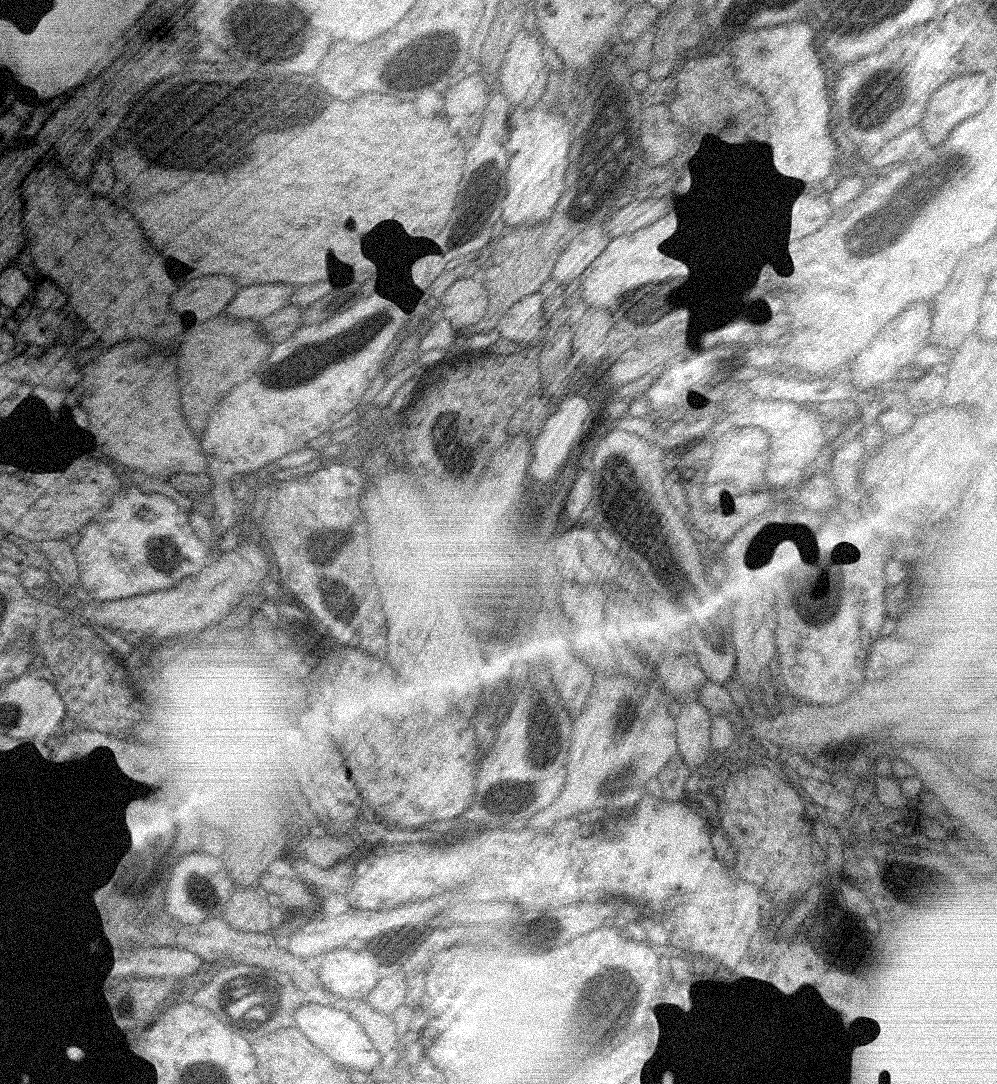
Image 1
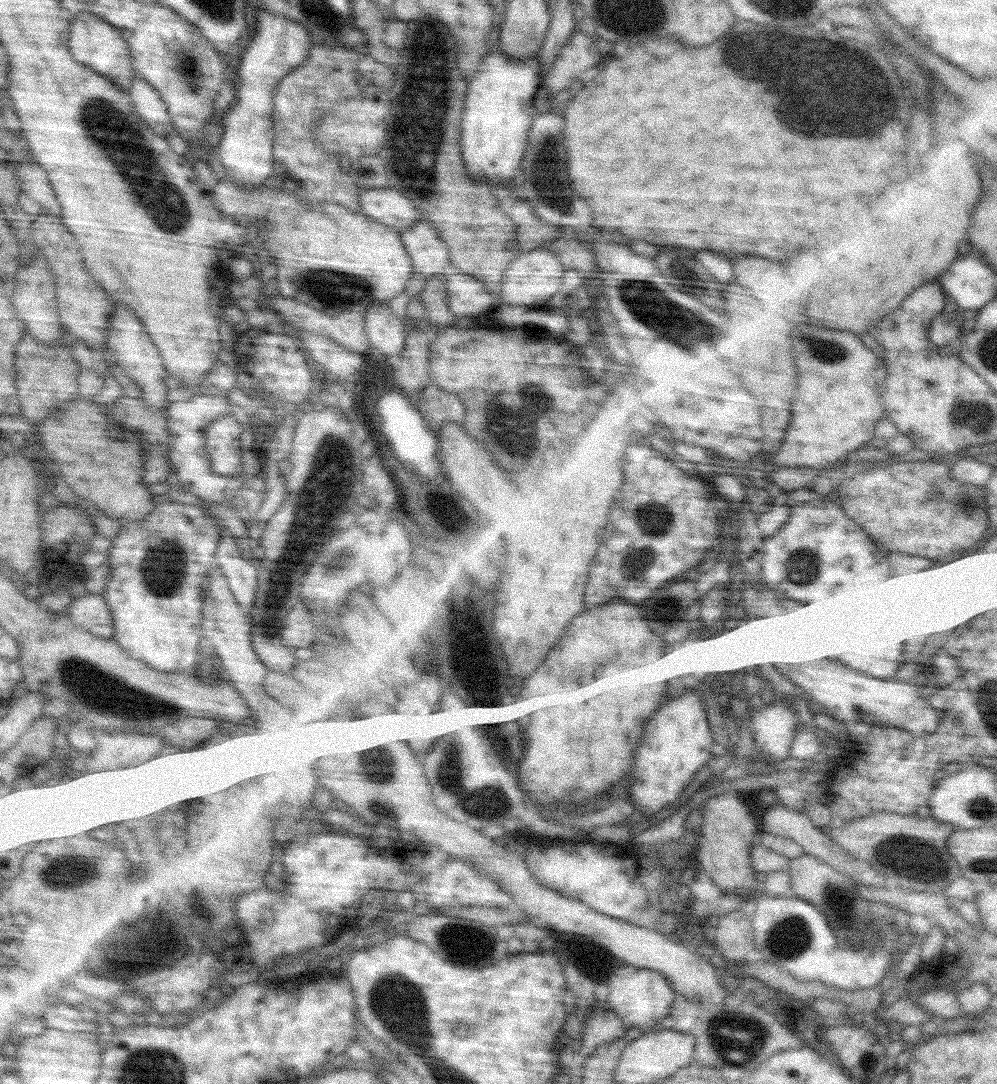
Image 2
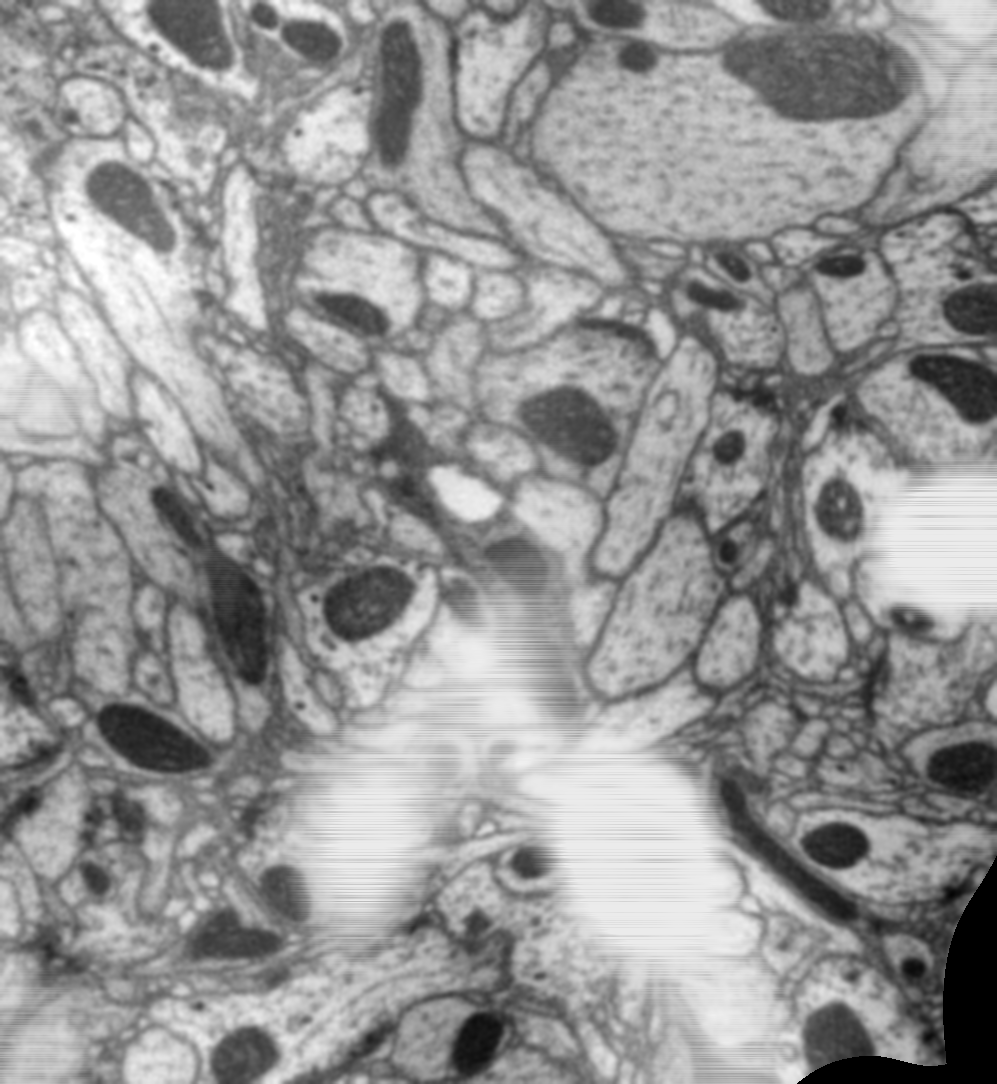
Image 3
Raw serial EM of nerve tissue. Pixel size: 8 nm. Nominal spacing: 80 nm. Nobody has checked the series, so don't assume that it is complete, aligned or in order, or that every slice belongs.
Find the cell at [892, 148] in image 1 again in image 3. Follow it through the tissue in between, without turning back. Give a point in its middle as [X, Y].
[139, 145]

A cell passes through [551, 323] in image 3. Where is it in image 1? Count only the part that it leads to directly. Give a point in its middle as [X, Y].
[464, 301]

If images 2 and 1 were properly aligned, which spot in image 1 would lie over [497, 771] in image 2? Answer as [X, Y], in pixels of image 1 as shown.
[493, 773]

